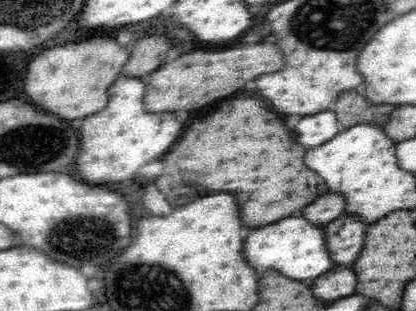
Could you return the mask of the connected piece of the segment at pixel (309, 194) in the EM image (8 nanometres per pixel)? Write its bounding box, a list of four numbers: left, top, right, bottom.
[157,98,328,229]

